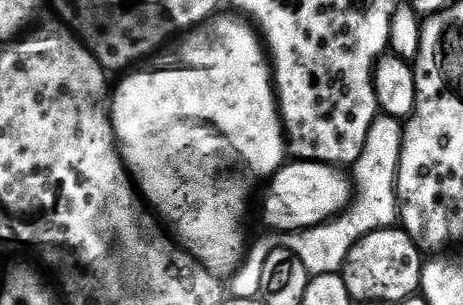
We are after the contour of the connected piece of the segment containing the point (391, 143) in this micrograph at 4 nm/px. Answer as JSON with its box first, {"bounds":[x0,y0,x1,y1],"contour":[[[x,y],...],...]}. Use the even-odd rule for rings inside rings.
{"bounds":[282,118,404,275],"contour":[[[376,118],[361,156],[353,167],[356,179],[353,182],[353,197],[346,209],[317,226],[282,235],[282,249],[292,250],[311,275],[340,273],[353,244],[357,244],[369,232],[389,230],[399,222],[397,183],[404,129],[404,123],[398,118]]]}

